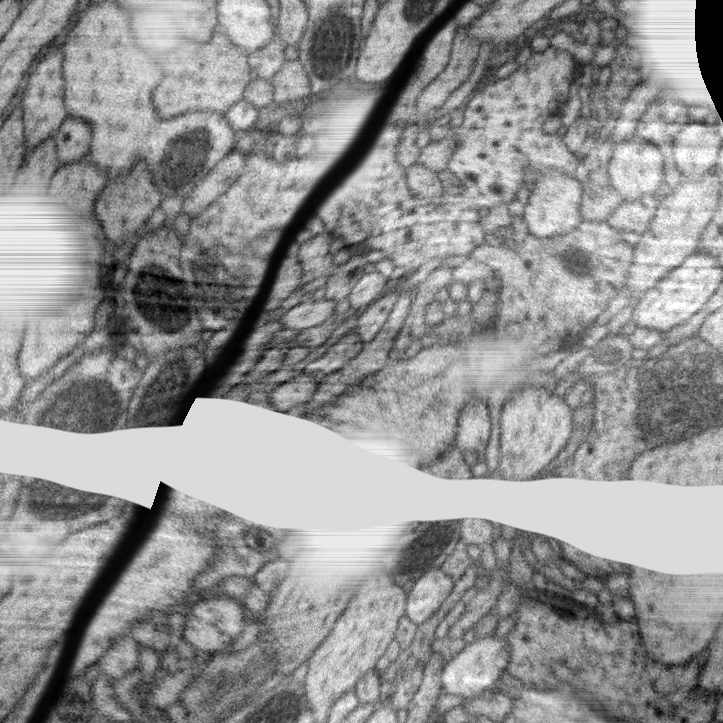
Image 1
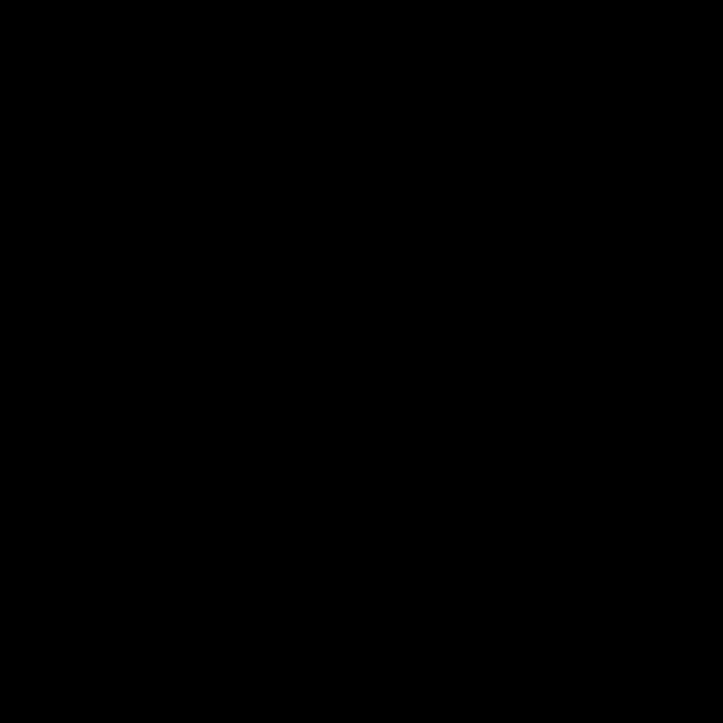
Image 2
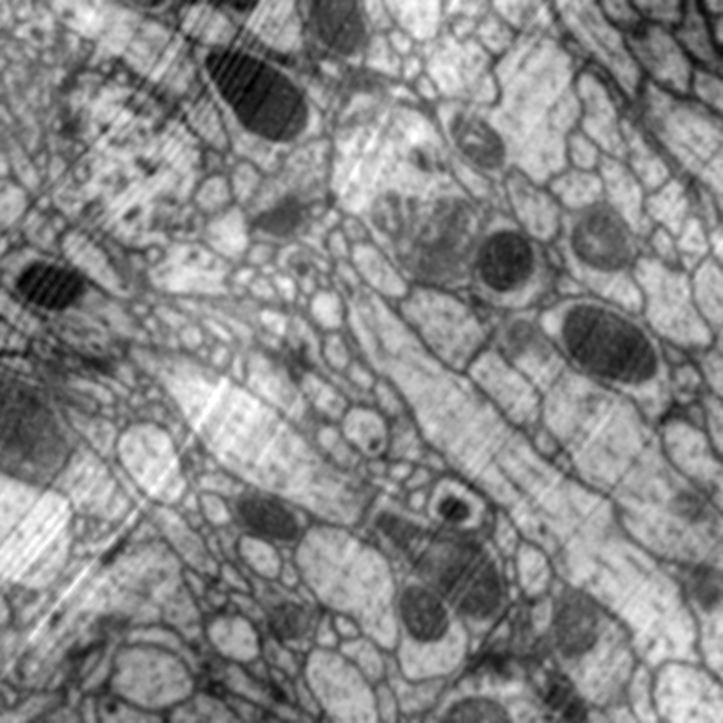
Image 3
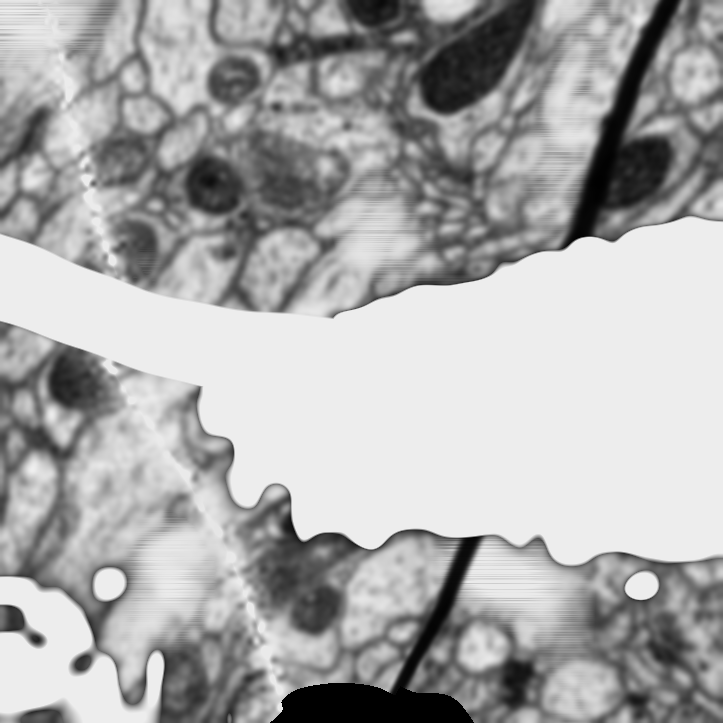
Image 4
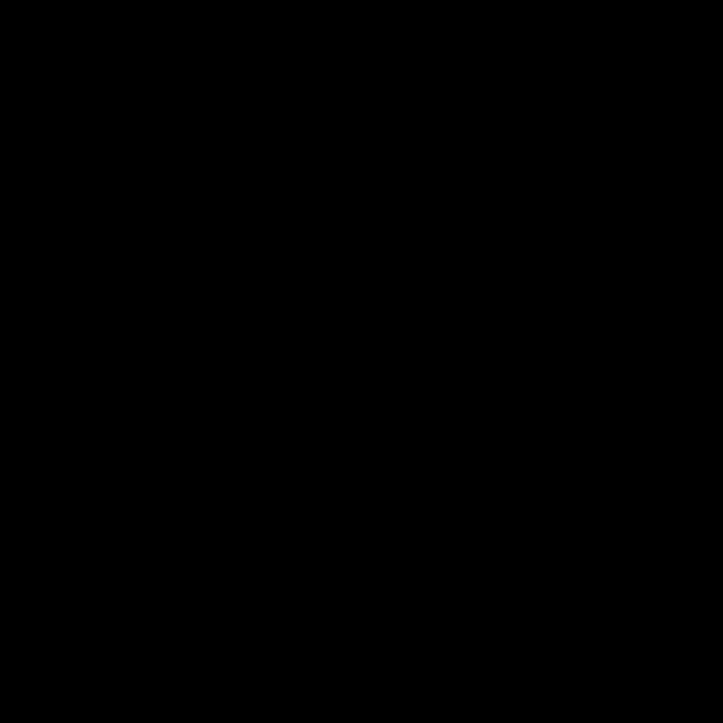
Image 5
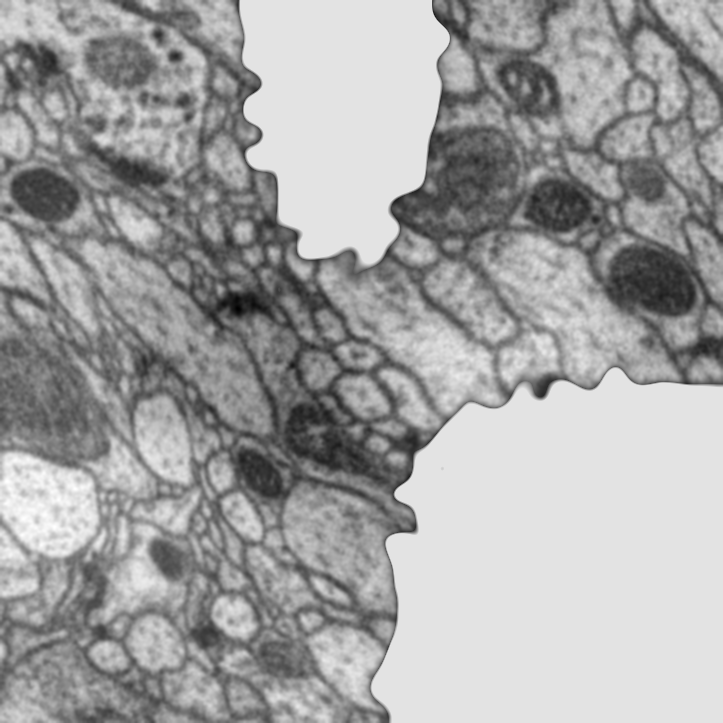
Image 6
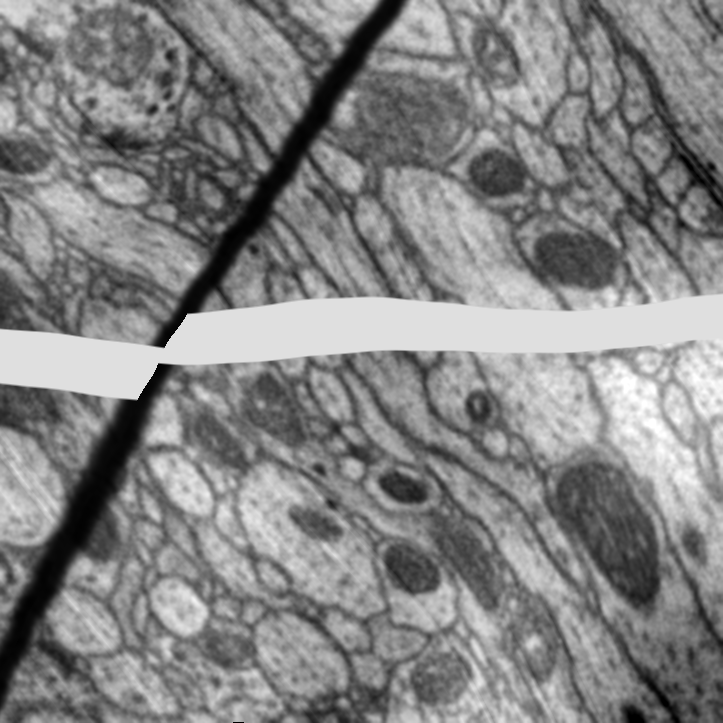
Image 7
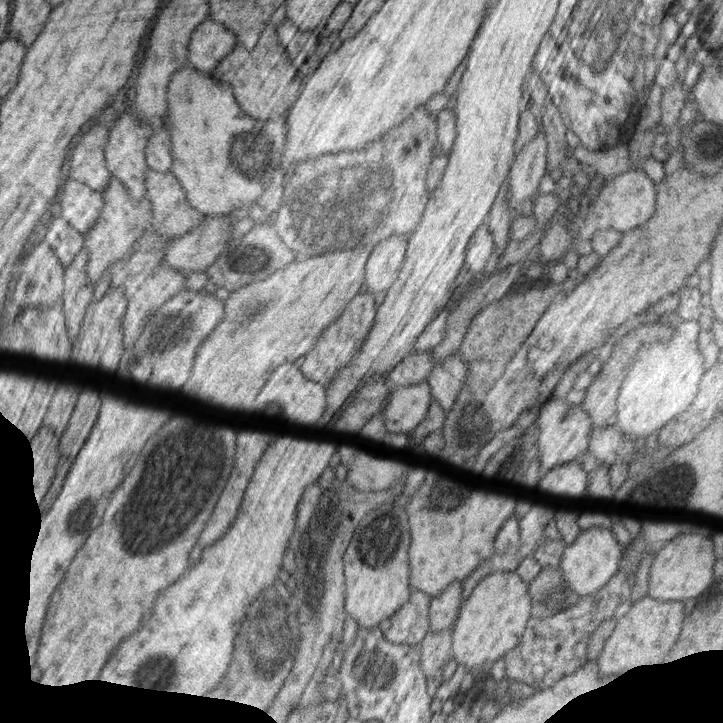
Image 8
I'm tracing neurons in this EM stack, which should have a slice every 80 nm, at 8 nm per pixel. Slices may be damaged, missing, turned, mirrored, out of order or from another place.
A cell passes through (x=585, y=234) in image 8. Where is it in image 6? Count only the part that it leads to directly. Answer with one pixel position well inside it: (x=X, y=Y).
(x=141, y=233)

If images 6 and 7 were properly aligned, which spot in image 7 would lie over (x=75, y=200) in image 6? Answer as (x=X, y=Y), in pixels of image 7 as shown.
(x=55, y=164)

